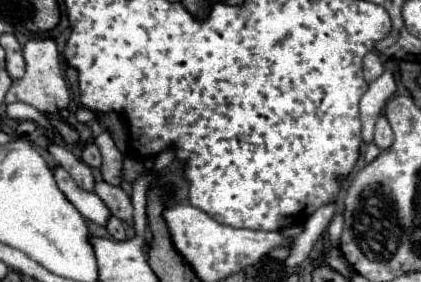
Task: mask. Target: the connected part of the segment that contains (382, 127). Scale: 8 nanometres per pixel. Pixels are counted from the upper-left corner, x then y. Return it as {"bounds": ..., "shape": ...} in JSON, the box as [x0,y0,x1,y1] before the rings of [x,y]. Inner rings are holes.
{"bounds":[374,116,394,150],"shape":[[[380,116],[378,122],[376,122],[376,132],[374,132],[374,144],[380,148],[380,150],[388,150],[394,142],[394,134],[392,134],[392,128],[386,120],[386,116]]]}

